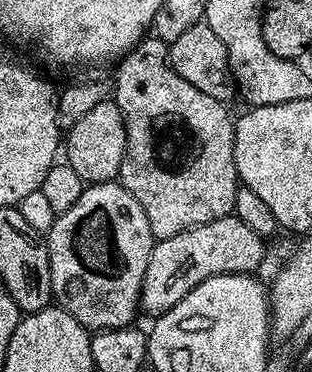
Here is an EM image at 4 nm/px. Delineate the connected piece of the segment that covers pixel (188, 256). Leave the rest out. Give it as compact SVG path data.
M231 214L224 218L216 218L212 222L204 222L200 226L192 226L188 230L180 230L180 234L172 234L172 238L164 238L155 243L152 254L148 258L148 270L144 270L144 282L142 283L142 299L140 308L143 313L151 312L151 317L163 316L188 290L196 290L200 282L204 282L213 276L220 274L236 274L245 272L247 274L257 273L258 267L262 264L262 259L266 256L264 237L256 234L256 230L251 230L240 222L237 216Z

